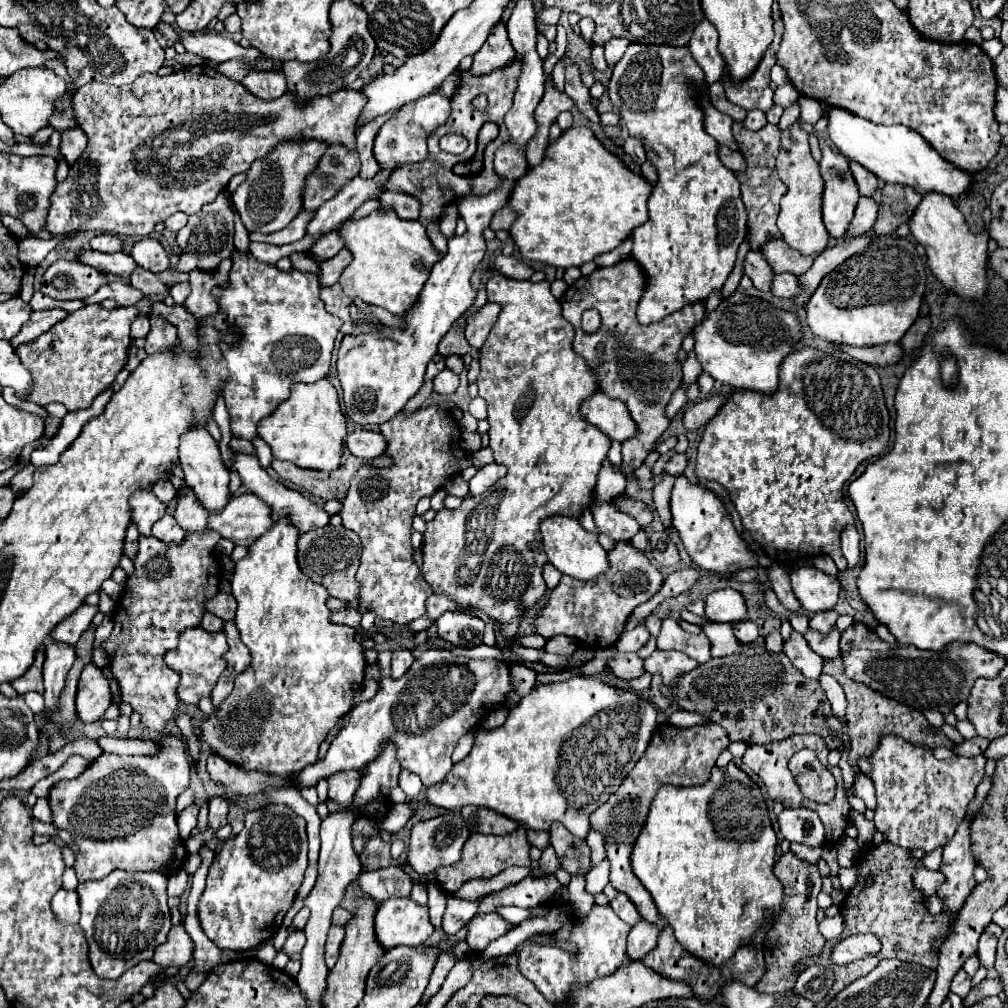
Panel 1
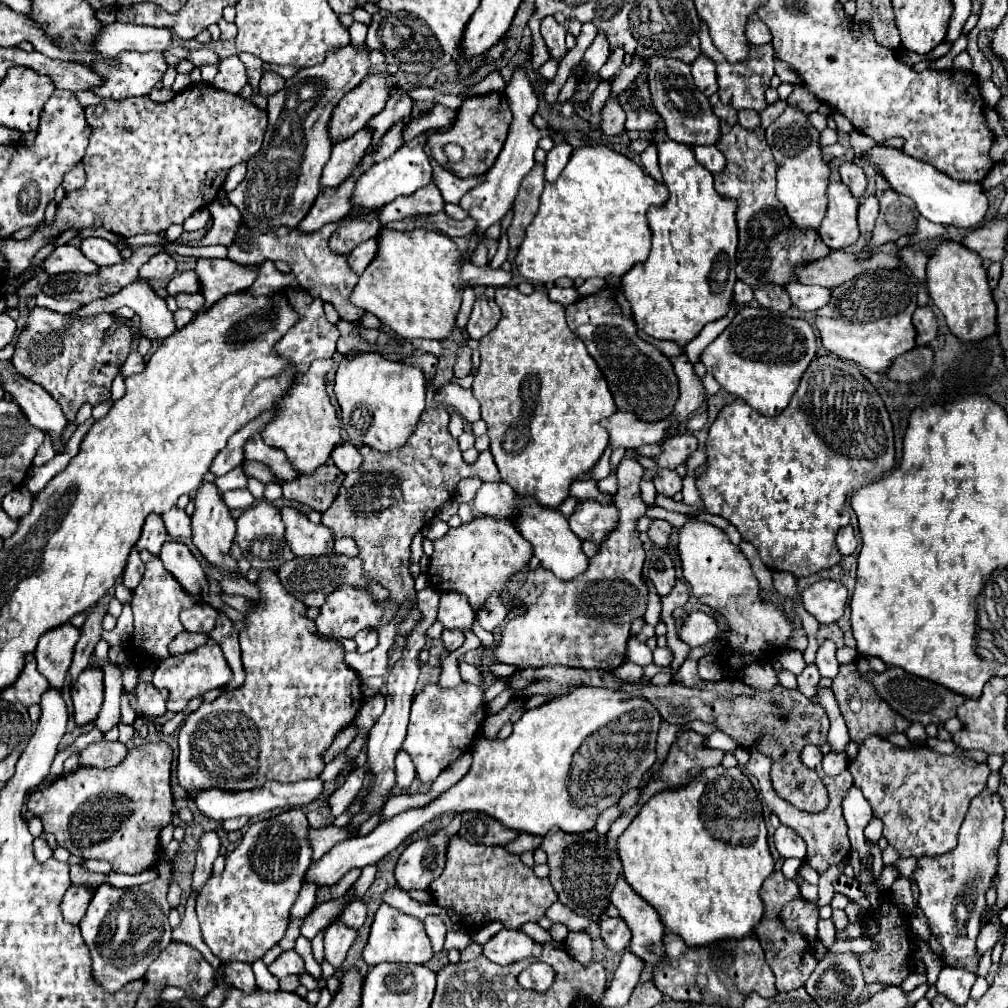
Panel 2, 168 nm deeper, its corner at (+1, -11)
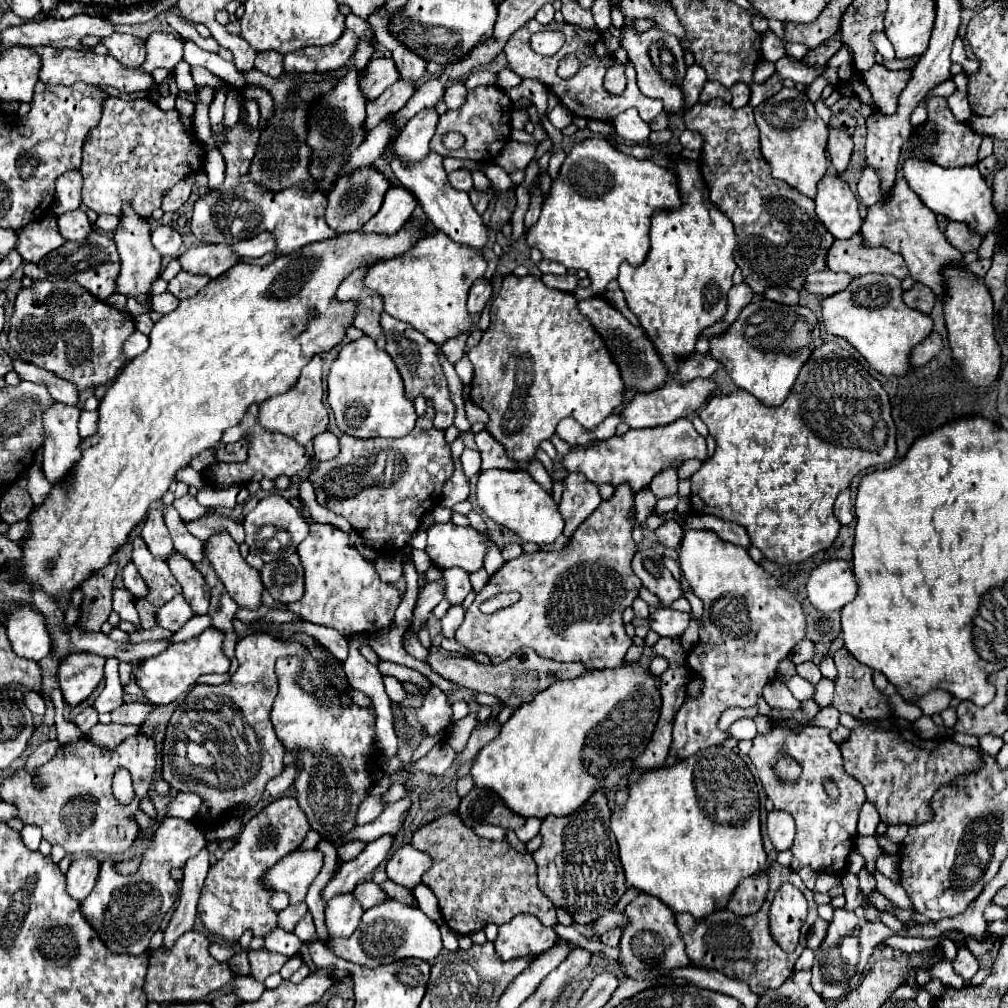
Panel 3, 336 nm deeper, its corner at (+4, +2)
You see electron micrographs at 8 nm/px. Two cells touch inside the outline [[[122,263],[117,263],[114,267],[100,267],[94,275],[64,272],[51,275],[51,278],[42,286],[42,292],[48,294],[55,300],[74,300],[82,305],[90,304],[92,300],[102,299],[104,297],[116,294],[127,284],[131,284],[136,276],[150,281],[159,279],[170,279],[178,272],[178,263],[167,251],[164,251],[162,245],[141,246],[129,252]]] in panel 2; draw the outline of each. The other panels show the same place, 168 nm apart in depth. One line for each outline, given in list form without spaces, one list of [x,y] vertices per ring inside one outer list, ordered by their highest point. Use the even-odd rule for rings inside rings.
[[[152,245],[152,246],[141,246],[140,248],[135,248],[129,252],[122,263],[117,263],[114,267],[100,267],[99,271],[94,273],[94,275],[74,273],[74,272],[64,272],[61,274],[51,275],[51,278],[45,282],[42,286],[42,292],[48,294],[50,297],[55,298],[55,300],[74,300],[82,305],[90,304],[92,300],[102,299],[104,297],[116,294],[127,284],[131,284],[139,275],[139,269],[143,264],[146,264],[151,256],[154,254],[164,251],[164,246],[162,245]]]
[[[160,251],[141,266],[139,275],[150,281],[170,279],[178,272],[178,263],[167,251]]]

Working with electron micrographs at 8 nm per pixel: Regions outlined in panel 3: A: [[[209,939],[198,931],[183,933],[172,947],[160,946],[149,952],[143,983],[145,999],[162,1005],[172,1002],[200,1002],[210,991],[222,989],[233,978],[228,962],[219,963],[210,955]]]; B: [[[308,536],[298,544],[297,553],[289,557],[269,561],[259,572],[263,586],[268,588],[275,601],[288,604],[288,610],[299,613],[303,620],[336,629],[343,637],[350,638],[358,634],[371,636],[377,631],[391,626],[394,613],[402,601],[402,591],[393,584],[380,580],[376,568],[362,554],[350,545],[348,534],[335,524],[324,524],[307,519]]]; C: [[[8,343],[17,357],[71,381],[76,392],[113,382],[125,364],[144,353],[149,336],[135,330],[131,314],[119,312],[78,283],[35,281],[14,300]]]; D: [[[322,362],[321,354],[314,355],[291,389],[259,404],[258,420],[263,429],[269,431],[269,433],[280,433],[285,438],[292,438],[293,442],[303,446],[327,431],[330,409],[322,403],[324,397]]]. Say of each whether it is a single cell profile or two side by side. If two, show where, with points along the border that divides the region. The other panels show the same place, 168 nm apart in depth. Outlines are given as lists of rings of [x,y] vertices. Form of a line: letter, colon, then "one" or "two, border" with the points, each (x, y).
A: one
B: two, border (297, 553), (303, 567), (304, 594), (298, 600), (288, 604)
C: two, border (134, 329), (122, 343), (122, 353), (128, 360)
D: one

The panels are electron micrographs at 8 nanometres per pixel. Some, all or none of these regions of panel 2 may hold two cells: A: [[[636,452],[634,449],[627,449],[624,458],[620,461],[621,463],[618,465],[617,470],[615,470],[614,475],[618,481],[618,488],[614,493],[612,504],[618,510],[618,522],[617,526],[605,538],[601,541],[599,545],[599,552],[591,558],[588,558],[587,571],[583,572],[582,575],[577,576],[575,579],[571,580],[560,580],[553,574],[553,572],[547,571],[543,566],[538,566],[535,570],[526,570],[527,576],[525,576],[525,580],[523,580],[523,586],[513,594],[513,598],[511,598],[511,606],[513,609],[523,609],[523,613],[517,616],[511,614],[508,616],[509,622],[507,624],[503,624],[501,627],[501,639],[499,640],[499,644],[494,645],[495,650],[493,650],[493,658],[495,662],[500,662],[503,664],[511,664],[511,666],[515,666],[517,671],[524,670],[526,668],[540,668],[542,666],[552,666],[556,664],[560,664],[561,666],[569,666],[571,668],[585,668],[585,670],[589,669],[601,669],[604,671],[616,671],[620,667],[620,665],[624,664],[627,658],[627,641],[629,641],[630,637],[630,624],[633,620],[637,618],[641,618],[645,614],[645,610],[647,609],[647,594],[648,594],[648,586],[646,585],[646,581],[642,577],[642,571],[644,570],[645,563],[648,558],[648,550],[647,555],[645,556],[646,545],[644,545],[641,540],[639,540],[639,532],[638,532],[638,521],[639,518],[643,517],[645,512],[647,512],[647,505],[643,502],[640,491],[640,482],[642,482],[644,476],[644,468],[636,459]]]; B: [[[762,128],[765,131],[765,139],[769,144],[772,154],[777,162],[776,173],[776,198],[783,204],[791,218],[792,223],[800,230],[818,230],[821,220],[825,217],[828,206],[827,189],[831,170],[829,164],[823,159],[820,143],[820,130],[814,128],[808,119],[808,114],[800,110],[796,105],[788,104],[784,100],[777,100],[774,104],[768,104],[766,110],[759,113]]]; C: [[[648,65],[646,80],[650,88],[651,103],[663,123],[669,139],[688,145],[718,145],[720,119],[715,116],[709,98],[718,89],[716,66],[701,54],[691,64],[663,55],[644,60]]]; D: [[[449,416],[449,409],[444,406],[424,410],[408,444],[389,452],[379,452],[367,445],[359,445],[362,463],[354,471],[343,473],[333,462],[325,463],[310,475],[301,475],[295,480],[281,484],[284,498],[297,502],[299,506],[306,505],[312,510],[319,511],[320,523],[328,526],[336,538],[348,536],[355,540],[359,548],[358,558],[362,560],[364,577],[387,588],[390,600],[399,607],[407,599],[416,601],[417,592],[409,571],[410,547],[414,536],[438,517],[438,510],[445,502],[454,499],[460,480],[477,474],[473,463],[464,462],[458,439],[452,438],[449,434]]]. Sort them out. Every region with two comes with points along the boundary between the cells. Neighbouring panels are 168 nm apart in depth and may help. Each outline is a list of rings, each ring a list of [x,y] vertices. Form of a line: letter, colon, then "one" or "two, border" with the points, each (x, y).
A: one
B: two, border (788, 104), (777, 117), (764, 129)
C: two, border (690, 64), (694, 85), (708, 98)
D: two, border (344, 473), (337, 495), (330, 505), (320, 513)

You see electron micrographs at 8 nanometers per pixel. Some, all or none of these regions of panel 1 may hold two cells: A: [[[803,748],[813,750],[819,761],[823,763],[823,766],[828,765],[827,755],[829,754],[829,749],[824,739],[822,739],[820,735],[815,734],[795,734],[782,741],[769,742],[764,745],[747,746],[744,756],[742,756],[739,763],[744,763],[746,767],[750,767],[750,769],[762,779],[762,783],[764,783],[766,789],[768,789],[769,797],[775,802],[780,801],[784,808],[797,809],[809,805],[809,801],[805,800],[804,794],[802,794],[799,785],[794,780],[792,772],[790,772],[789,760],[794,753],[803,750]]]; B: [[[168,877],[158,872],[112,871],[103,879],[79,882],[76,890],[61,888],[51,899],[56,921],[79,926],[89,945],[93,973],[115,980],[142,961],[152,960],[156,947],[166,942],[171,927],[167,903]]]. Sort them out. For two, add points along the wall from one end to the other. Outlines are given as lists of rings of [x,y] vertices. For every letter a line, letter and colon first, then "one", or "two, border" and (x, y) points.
A: one
B: two, border (75, 890), (80, 908), (78, 924)

